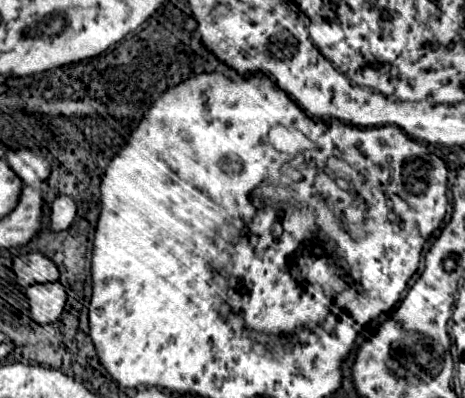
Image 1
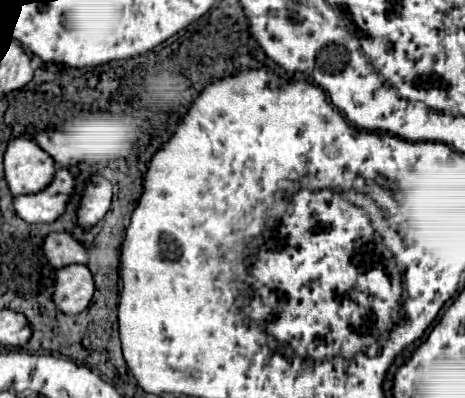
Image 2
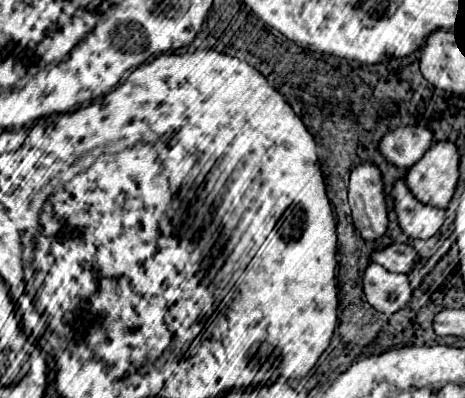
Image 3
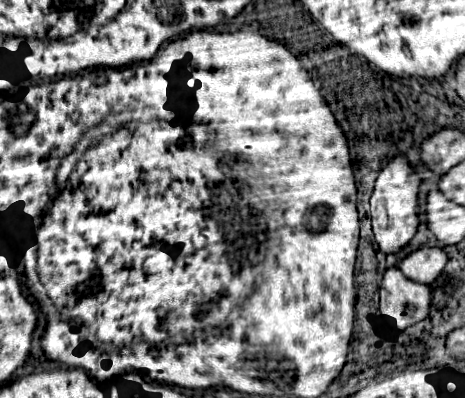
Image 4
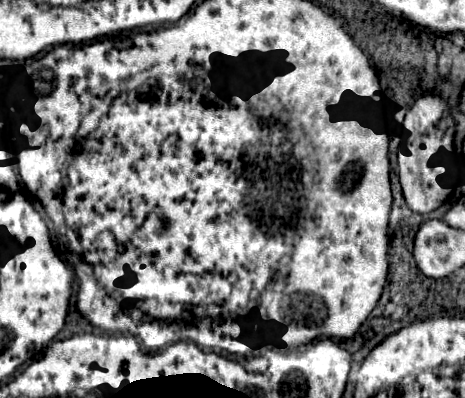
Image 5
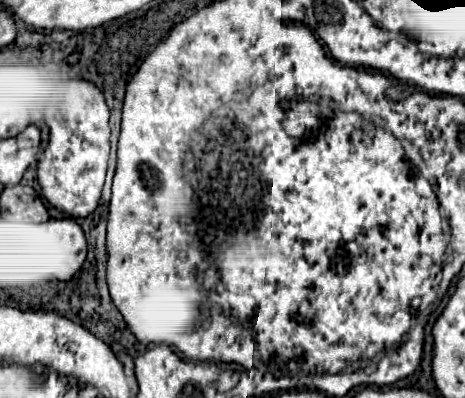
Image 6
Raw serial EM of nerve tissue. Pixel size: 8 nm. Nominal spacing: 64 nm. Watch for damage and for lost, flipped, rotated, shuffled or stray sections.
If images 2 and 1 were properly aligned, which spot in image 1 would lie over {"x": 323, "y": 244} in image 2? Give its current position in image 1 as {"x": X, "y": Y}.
{"x": 284, "y": 232}

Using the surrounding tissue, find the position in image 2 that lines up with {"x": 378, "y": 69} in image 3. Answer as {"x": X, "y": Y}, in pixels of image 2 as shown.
{"x": 72, "y": 77}

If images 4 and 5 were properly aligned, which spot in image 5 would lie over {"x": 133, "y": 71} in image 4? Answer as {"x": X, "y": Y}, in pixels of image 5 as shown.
{"x": 164, "y": 37}

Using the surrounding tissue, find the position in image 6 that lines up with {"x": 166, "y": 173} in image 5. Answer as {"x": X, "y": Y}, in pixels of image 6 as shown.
{"x": 337, "y": 218}

